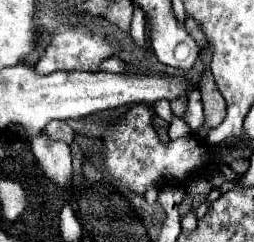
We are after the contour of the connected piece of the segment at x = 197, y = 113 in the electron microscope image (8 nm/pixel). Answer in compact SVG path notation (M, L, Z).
M191 90L188 97L184 121L191 129L197 129L203 125L205 120L200 90Z

